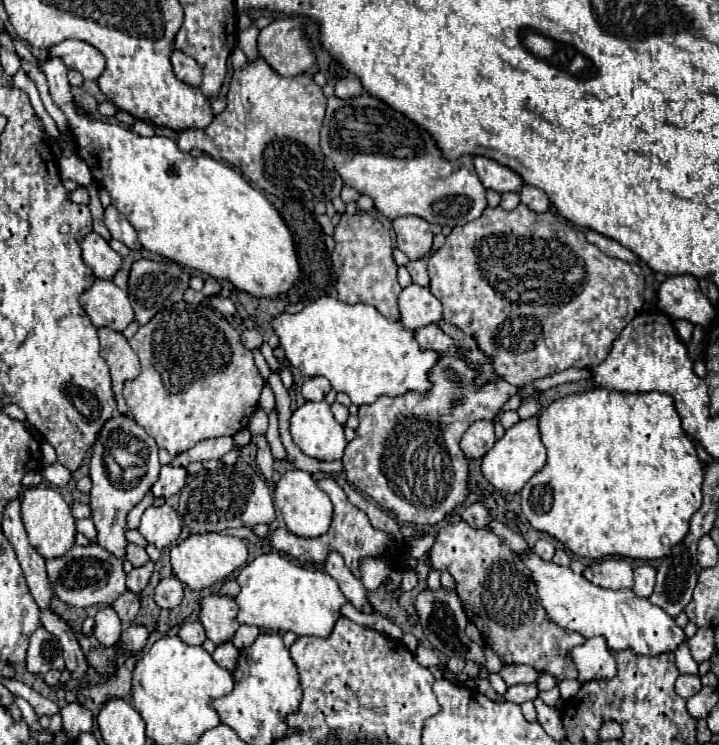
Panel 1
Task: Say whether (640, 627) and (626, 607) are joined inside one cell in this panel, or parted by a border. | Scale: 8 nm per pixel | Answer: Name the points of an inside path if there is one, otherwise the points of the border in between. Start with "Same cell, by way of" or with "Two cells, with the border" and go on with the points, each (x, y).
Same cell, by way of (633, 617)

